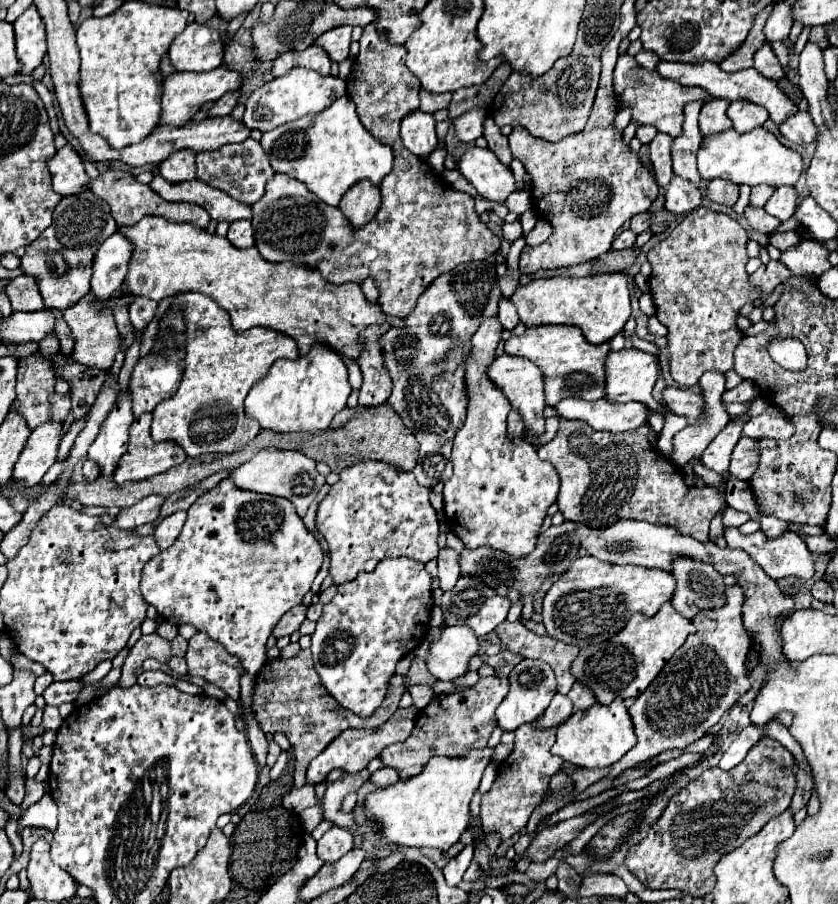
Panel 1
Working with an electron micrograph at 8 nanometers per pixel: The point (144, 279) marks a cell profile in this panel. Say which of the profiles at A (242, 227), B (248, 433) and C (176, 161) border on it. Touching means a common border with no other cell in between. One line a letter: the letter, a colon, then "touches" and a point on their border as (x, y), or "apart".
A: touches (237, 246)
B: touches (233, 326)
C: apart

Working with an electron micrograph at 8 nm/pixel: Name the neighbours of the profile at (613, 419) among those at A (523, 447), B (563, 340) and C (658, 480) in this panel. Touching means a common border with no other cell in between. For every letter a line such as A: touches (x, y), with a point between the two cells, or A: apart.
A: apart
B: touches (578, 398)
C: touches (601, 430)

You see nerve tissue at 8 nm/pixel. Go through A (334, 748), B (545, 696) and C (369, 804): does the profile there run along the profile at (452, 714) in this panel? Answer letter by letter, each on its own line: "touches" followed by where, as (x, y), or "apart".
A: touches (403, 740)
B: touches (501, 702)
C: touches (440, 755)

